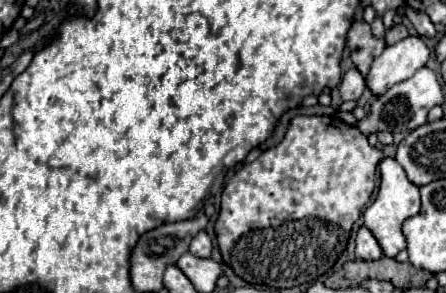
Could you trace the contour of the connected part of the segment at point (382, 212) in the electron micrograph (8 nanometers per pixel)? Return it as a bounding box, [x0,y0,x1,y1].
[363,158,421,258]

